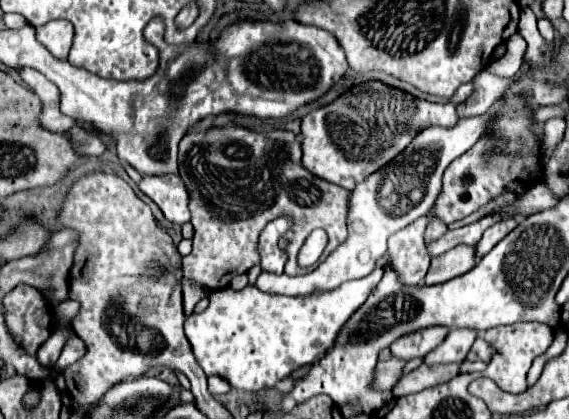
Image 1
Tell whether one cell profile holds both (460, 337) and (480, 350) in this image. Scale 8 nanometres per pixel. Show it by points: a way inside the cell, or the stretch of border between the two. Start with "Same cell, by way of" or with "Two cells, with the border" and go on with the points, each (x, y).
Two cells, with the border (466, 361), (466, 357), (468, 356), (469, 350), (471, 349), (471, 346), (475, 343), (476, 337), (479, 334)

